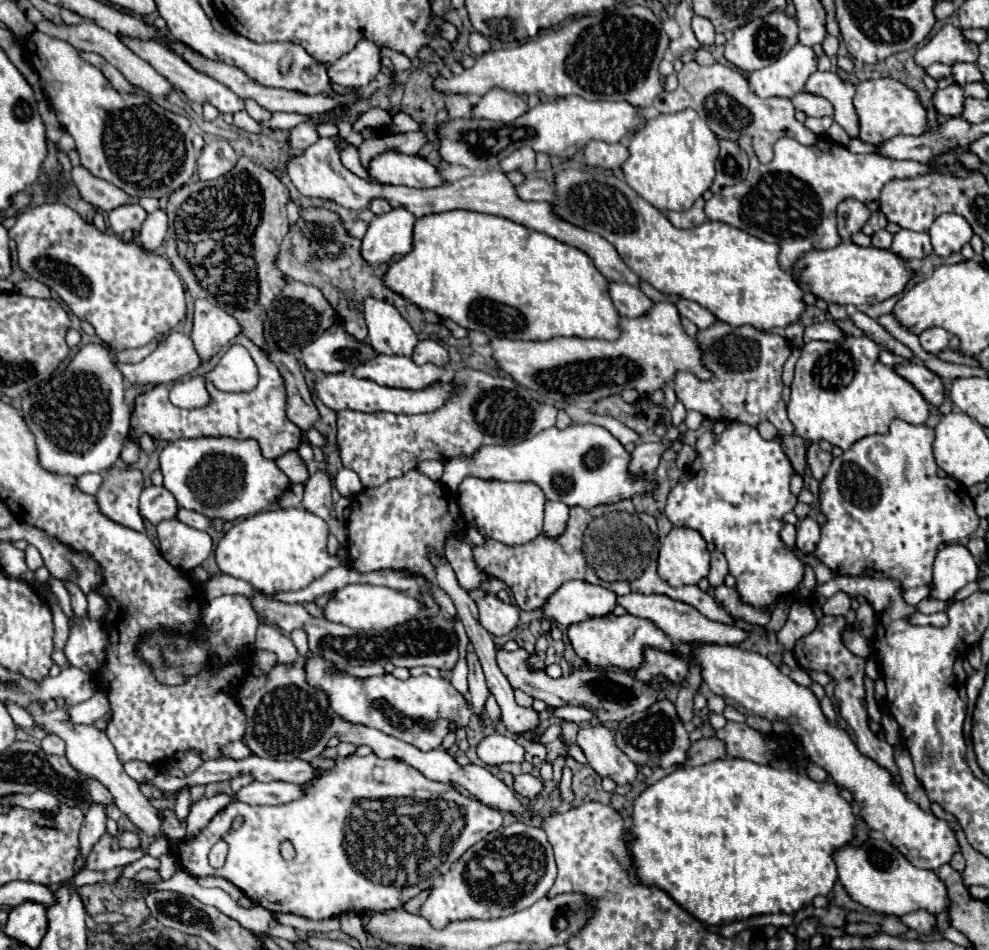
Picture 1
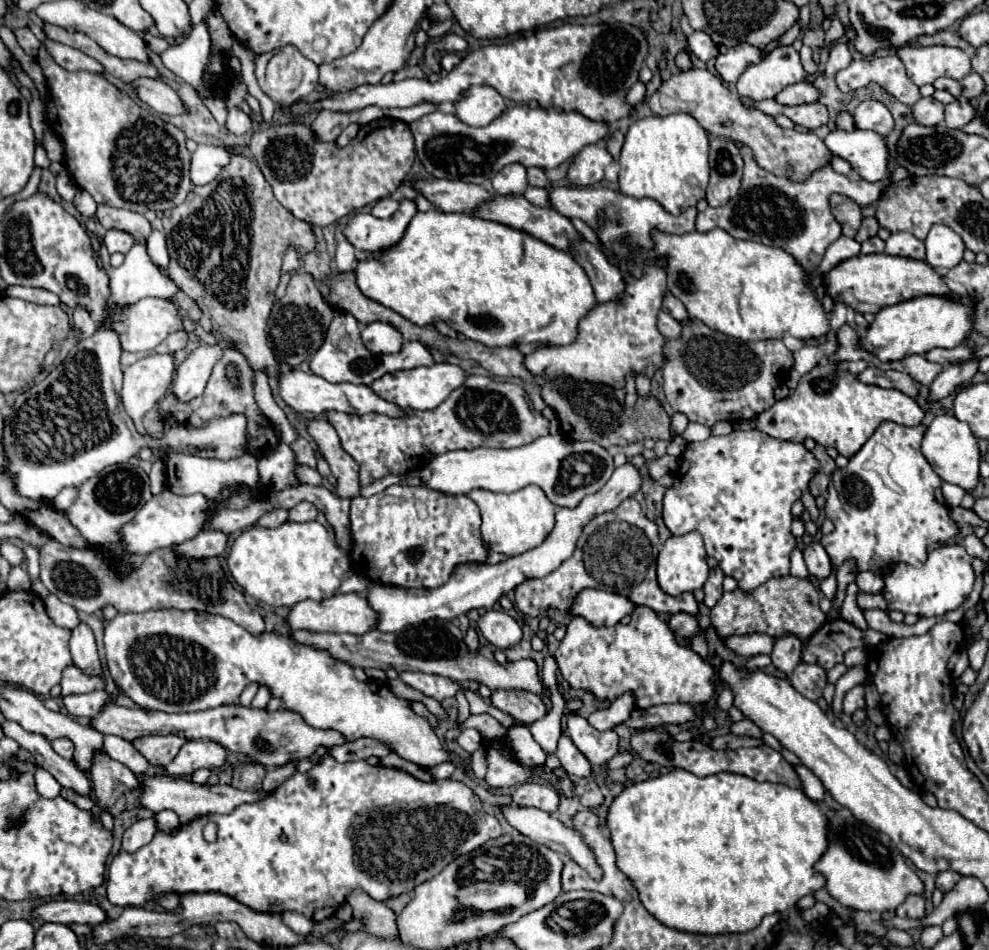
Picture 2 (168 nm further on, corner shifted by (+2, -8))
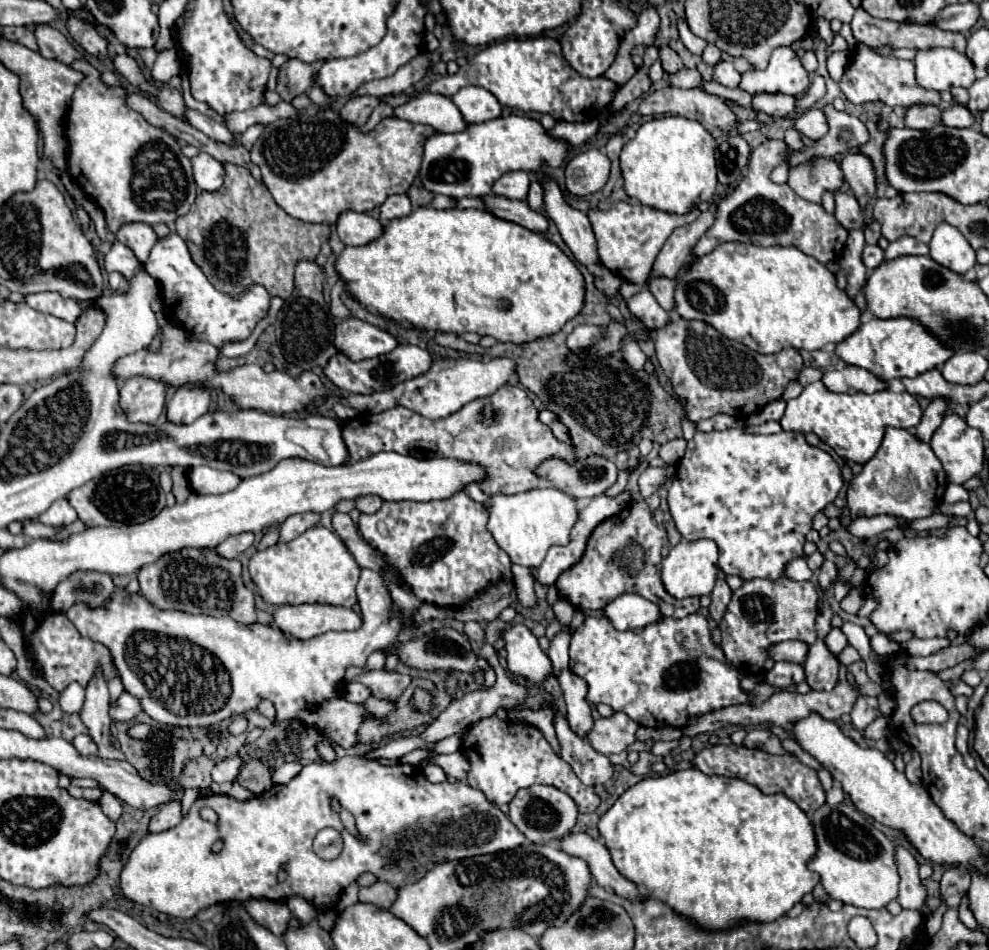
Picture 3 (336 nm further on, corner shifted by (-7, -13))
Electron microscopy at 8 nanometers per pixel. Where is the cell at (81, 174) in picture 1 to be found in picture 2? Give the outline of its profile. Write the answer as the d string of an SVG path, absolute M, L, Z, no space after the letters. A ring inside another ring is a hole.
M105 204L97 206L97 220L101 222L101 226L105 230L123 230L129 232L135 242L145 242L149 232L151 232L151 224L145 216L131 212L131 210L121 210L121 208L109 208Z

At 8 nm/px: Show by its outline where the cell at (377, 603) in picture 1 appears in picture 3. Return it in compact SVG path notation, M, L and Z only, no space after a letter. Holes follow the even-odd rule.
M282 605L274 613L276 625L296 639L312 639L328 631L354 631L362 627L362 617L354 609L338 605Z

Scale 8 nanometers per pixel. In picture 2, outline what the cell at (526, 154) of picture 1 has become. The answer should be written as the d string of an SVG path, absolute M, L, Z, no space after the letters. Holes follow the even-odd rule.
M509 164L493 178L493 190L501 196L523 196L527 190L525 184L525 166Z

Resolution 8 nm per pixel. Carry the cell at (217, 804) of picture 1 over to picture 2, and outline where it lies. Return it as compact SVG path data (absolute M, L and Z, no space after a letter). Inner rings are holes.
M143 776L139 780L139 802L141 806L149 808L151 812L161 812L161 810L173 810L179 814L181 822L193 820L193 816L203 816L203 814L229 814L233 808L245 804L245 802L255 802L265 796L265 792L245 792L237 790L231 784L195 784L187 778L175 778L175 776Z

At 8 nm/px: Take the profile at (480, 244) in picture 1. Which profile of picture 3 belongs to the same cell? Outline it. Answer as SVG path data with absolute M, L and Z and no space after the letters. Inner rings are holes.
M420 207L420 209L412 211L408 217L390 221L390 225L384 227L384 233L382 233L380 239L376 239L376 241L372 241L364 247L346 247L338 255L336 271L346 281L348 291L352 295L356 295L362 303L374 307L382 317L388 317L392 321L408 321L414 327L426 327L426 329L432 329L432 331L444 331L444 333L472 331L480 337L490 335L500 343L510 341L514 345L520 345L520 343L526 343L526 341L536 341L538 337L550 337L550 335L558 333L566 325L566 321L574 319L582 311L582 307L586 303L584 277L578 271L578 267L574 265L574 261L556 243L548 241L540 233L534 233L534 231L522 227L522 225L498 219L498 217L494 217L486 211L480 211L480 209L444 209L444 211L438 211L438 209L432 209L432 207Z

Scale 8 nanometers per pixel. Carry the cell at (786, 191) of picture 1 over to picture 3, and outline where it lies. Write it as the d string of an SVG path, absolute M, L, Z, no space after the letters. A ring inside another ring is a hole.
M768 139L752 151L748 173L734 187L734 191L718 203L714 225L700 237L694 247L696 257L710 253L716 245L724 241L742 241L762 247L796 247L802 253L818 259L820 263L830 263L842 255L848 231L836 221L834 215L826 213L820 203L800 199L788 185L772 183L768 179L768 161L772 159L784 159L784 141Z

